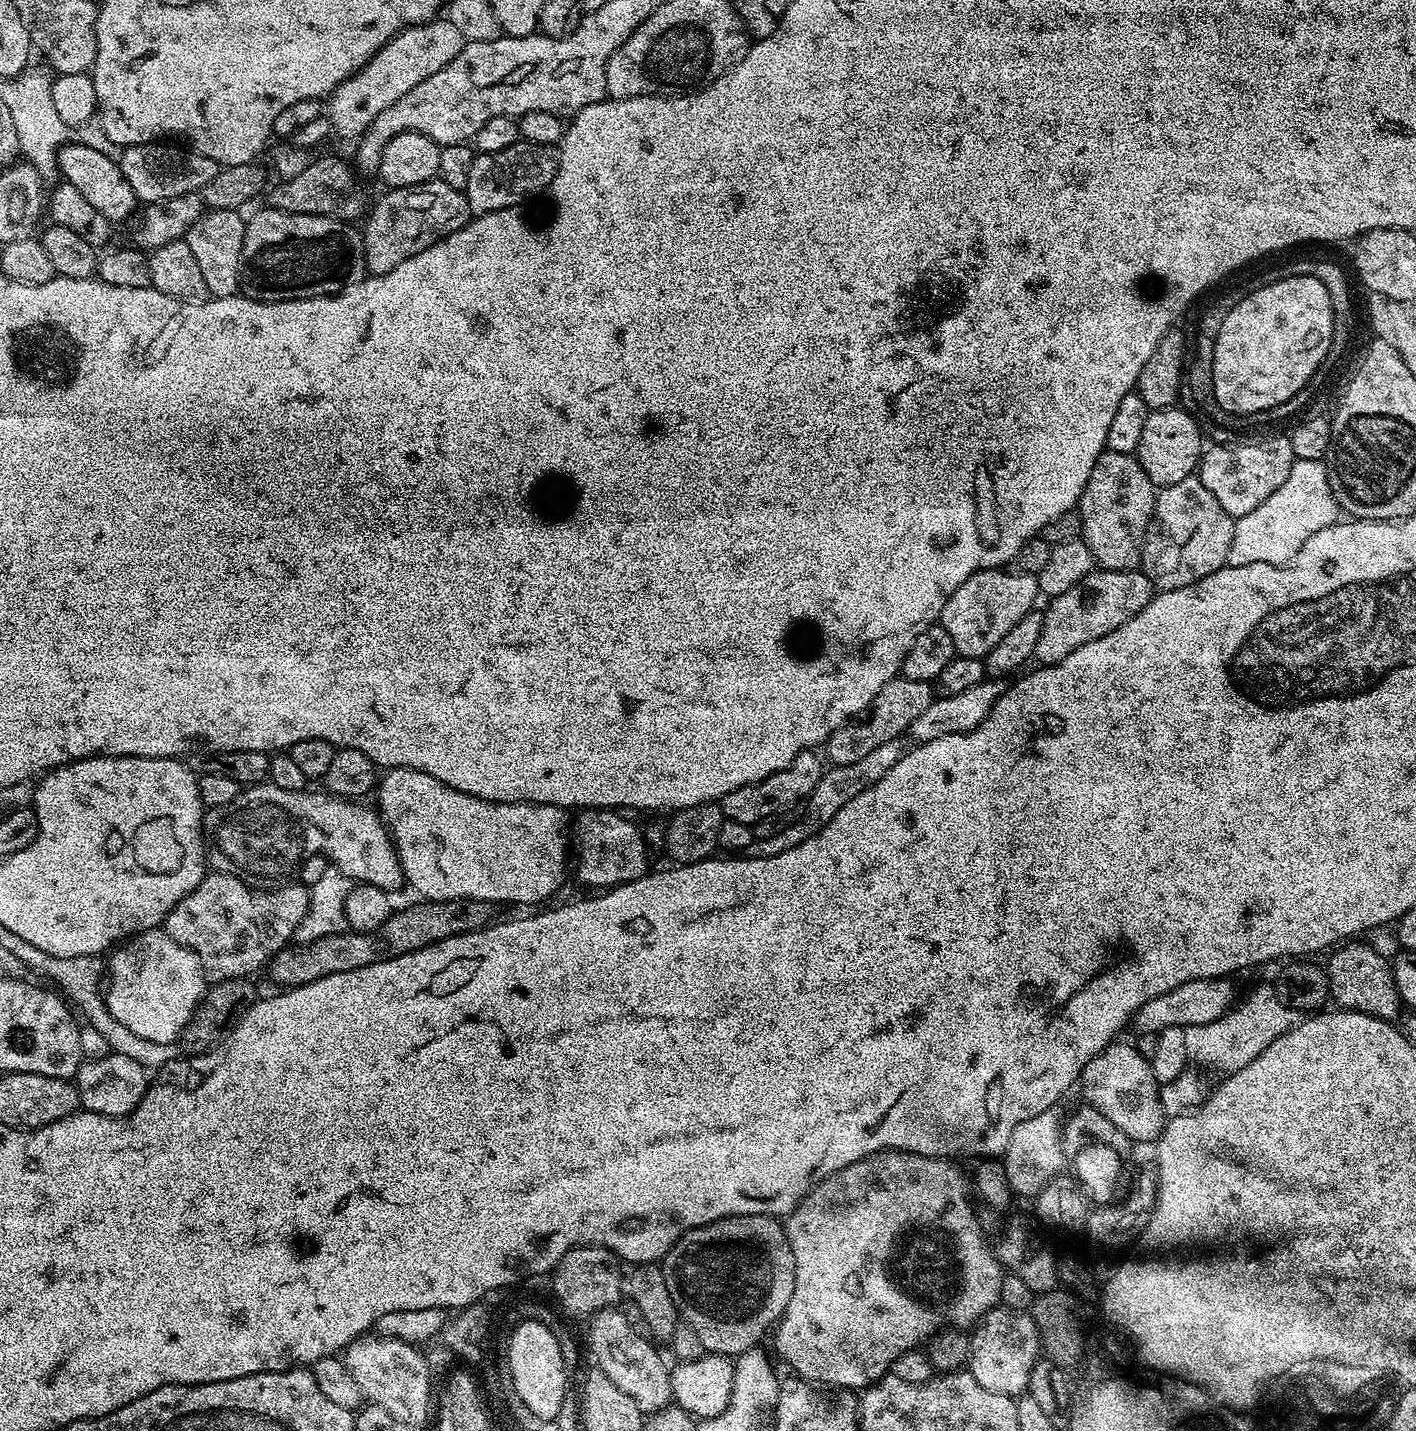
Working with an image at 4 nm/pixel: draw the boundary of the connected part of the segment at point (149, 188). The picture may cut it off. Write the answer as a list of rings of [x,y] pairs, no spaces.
[[[149,142],[127,145],[118,161],[126,182],[130,182],[130,190],[134,190],[137,201],[145,205],[157,204],[166,198],[178,198],[182,194],[199,192],[221,170],[221,165],[216,164],[214,158],[206,158],[206,154],[188,146],[171,148],[168,144],[171,143]]]

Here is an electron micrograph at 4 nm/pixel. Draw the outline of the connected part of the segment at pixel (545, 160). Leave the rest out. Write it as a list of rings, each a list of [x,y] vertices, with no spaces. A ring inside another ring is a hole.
[[[517,142],[506,150],[480,152],[470,166],[470,182],[462,190],[468,198],[473,217],[523,205],[523,200],[545,191],[556,175],[556,160],[549,149],[540,144]]]

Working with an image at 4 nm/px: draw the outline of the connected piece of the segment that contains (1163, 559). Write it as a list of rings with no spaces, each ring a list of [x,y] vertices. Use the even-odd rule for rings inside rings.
[[[1199,475],[1182,478],[1182,482],[1157,491],[1152,521],[1144,533],[1139,567],[1160,590],[1196,584],[1227,565],[1235,525],[1236,520],[1222,510],[1218,498],[1202,486]]]

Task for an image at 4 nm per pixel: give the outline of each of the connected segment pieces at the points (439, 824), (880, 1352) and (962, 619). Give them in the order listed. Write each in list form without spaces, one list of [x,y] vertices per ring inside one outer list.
[[[389,768],[379,777],[378,787],[375,789],[375,803],[381,820],[384,821],[393,844],[396,845],[396,857],[400,860],[400,869],[404,872],[404,879],[417,892],[417,897],[428,902],[438,900],[489,900],[493,906],[500,904],[540,904],[548,900],[560,888],[564,880],[564,855],[570,852],[570,844],[566,833],[570,828],[570,816],[565,809],[553,804],[496,804],[493,800],[479,800],[477,796],[462,794],[442,782],[438,778],[430,778],[430,774],[422,774],[413,768]]]
[[[881,1150],[873,1156],[862,1158],[842,1170],[838,1170],[833,1176],[827,1176],[821,1184],[817,1184],[811,1192],[805,1196],[804,1201],[793,1210],[786,1220],[786,1231],[790,1250],[794,1250],[794,1262],[796,1263],[796,1281],[794,1282],[794,1294],[786,1306],[783,1316],[775,1325],[776,1352],[793,1368],[795,1375],[809,1385],[829,1384],[836,1390],[863,1390],[870,1384],[889,1375],[892,1363],[902,1355],[919,1349],[929,1338],[937,1335],[949,1324],[949,1329],[971,1329],[987,1314],[991,1308],[1000,1304],[1000,1287],[1004,1281],[1005,1273],[997,1259],[995,1251],[984,1241],[985,1229],[981,1227],[981,1221],[977,1213],[972,1213],[972,1204],[968,1201],[970,1196],[970,1176],[959,1168],[959,1163],[948,1158],[938,1156],[919,1156],[913,1152],[893,1152]]]
[[[987,568],[975,572],[946,602],[940,612],[939,623],[954,638],[957,653],[962,656],[984,657],[989,648],[996,645],[996,640],[1002,638],[1006,630],[1020,616],[1024,616],[1033,607],[1038,597],[1037,577],[1012,571],[1010,574],[1000,568]]]

